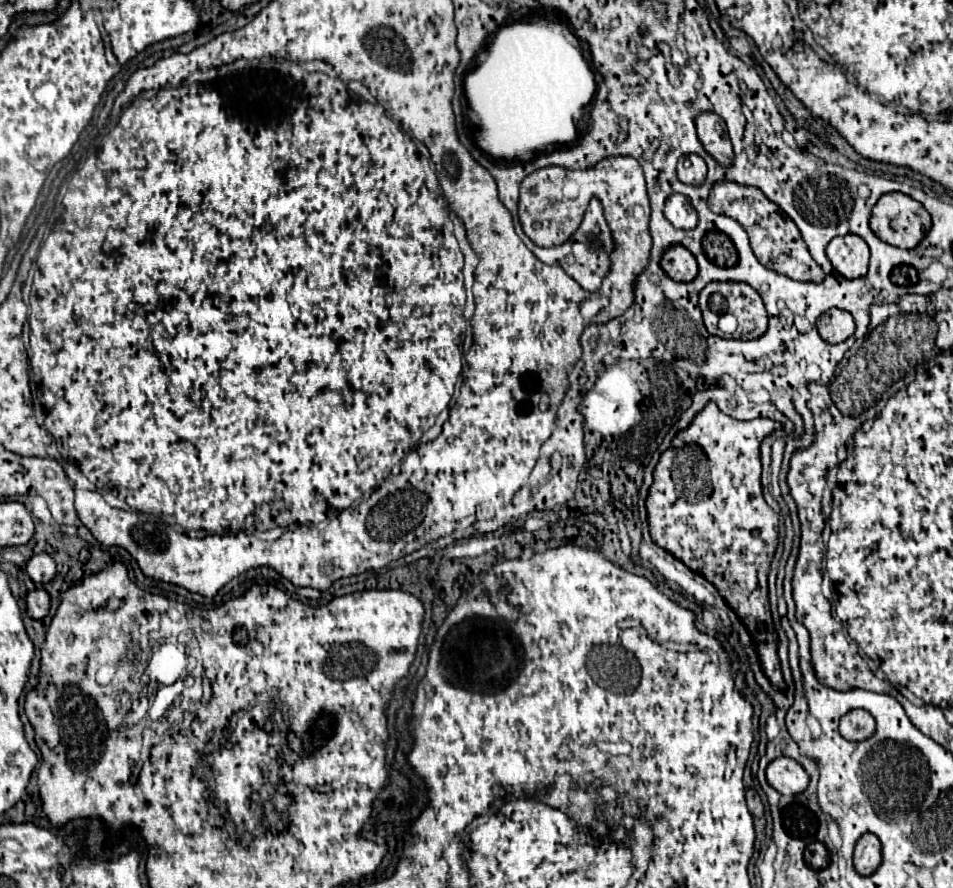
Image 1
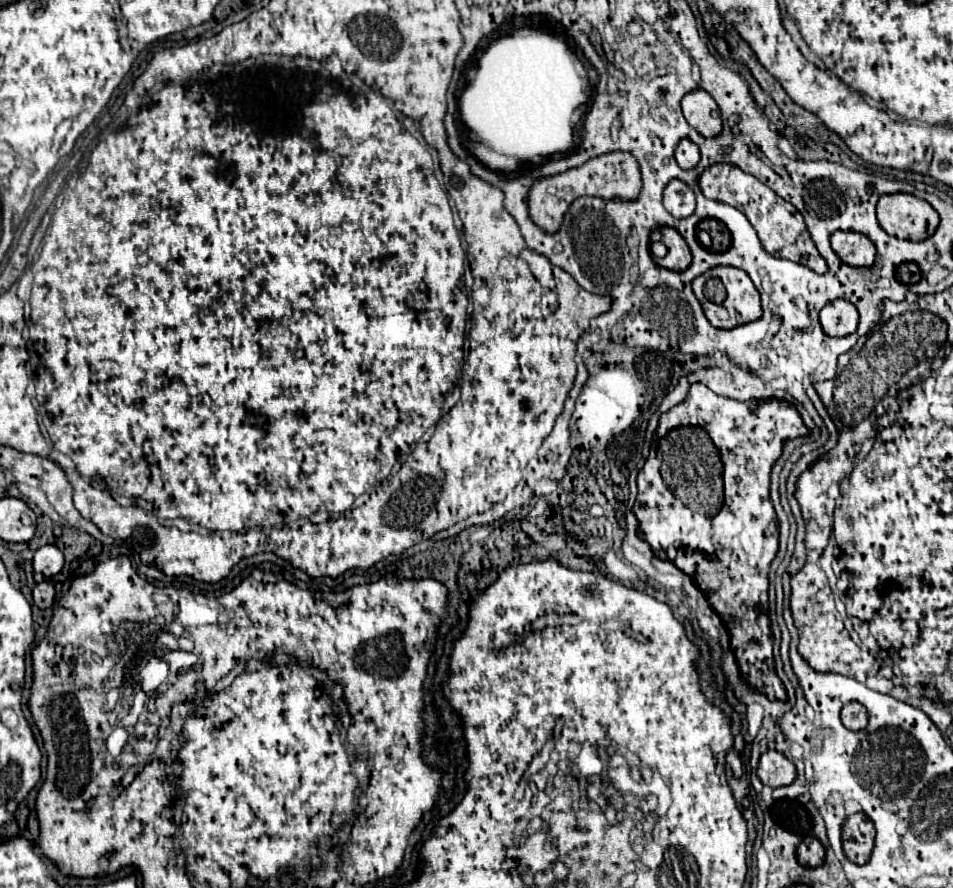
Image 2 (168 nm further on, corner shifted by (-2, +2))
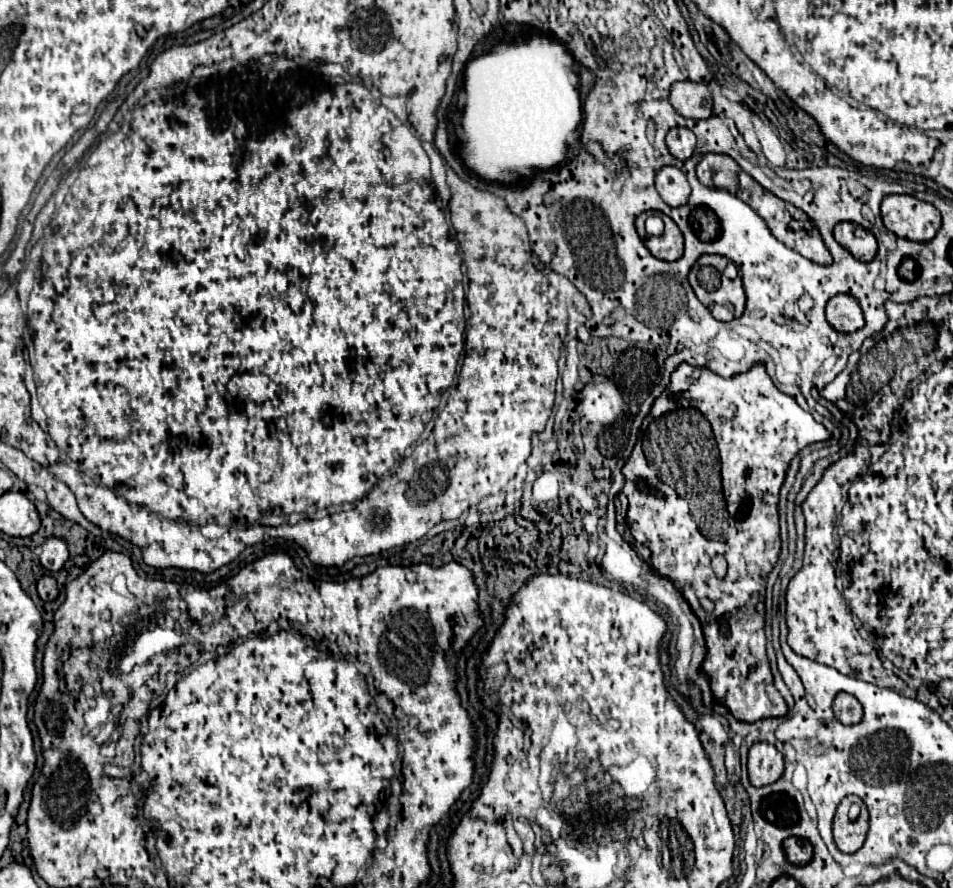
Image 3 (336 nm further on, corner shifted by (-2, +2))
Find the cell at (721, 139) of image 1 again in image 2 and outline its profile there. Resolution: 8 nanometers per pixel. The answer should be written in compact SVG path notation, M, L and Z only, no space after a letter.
M692 90L682 98L682 112L690 126L694 126L702 136L712 138L722 130L720 108L706 90Z

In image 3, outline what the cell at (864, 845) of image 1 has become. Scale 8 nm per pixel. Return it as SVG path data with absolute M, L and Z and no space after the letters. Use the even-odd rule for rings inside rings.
M848 796L844 798L844 802L840 802L836 816L834 816L834 842L838 846L840 852L844 854L854 854L862 848L866 834L868 834L868 810L864 806L864 802L856 796ZM852 804L858 804L862 808L862 814L856 822L850 822L848 818L848 810Z

